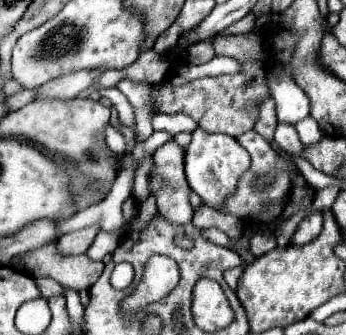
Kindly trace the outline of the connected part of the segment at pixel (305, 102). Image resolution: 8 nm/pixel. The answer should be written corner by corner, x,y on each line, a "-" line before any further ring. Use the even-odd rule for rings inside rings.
287,74
269,78
269,92
275,100
277,120
287,124
297,124
305,116
309,116
309,98
295,84
295,80

